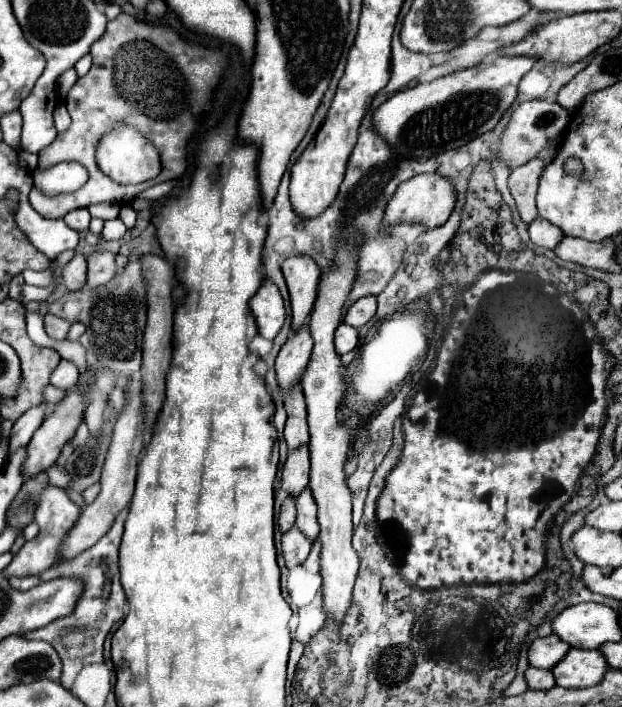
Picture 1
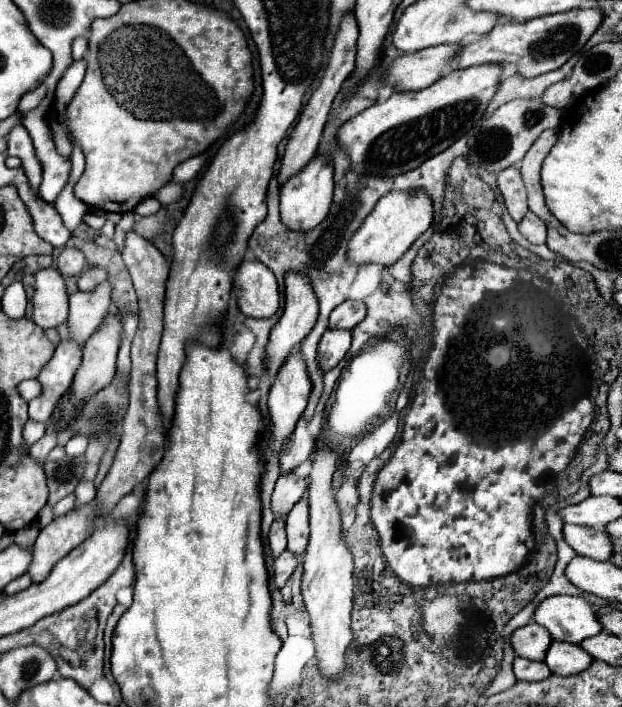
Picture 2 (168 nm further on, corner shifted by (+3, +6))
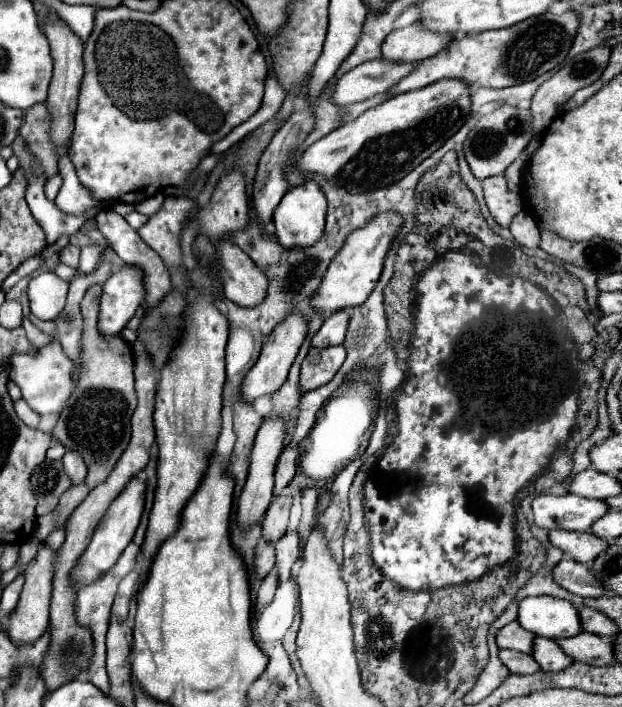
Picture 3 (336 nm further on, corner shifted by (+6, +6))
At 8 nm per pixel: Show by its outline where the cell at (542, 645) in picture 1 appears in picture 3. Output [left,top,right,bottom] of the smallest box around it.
[496,621,534,653]

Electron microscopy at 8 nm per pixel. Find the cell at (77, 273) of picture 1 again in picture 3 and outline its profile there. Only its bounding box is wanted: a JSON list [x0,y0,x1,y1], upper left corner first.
[60,243,80,267]

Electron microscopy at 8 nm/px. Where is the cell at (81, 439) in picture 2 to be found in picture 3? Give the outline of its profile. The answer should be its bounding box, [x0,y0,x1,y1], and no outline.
[62,451,86,485]

